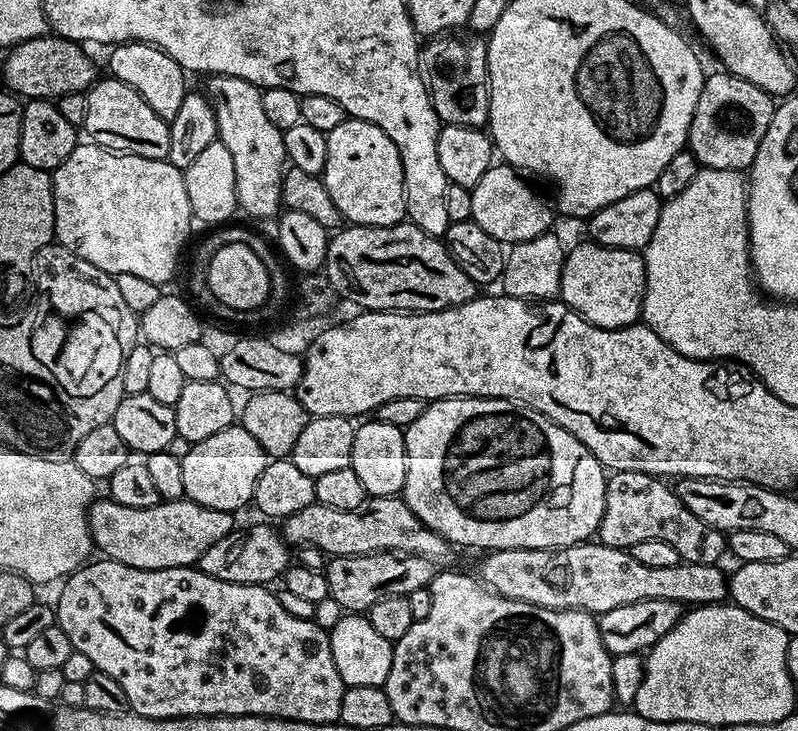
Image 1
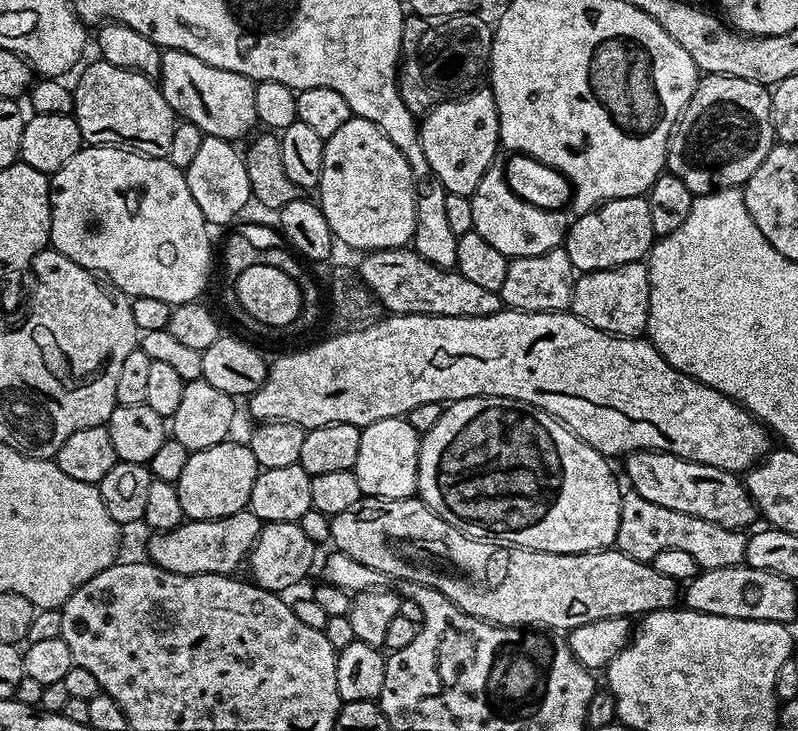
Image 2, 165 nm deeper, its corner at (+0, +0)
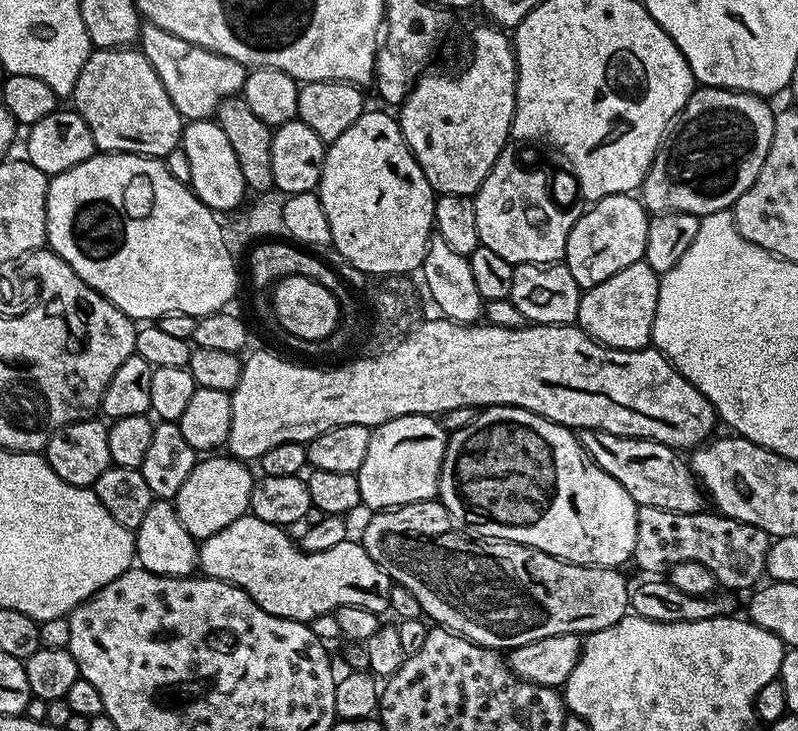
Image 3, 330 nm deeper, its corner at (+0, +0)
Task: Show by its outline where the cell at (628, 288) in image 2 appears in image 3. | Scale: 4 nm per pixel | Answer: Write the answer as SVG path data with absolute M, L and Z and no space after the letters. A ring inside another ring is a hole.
M645 260L634 262L626 266L626 270L610 274L606 282L598 282L598 286L587 289L581 295L576 324L586 335L608 348L622 350L647 348L652 338L659 289L658 273Z

